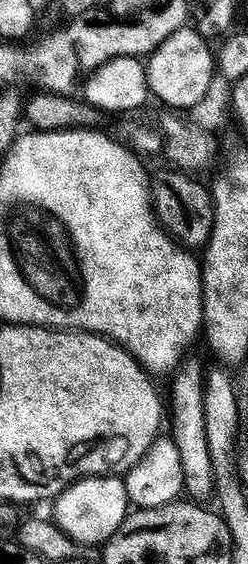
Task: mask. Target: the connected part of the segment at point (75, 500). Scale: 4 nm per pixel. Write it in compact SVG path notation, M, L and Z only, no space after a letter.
M119 476L106 478L83 478L64 490L53 502L55 515L53 521L69 537L84 548L102 547L115 535L117 528L127 519L129 503L126 496L126 484Z

